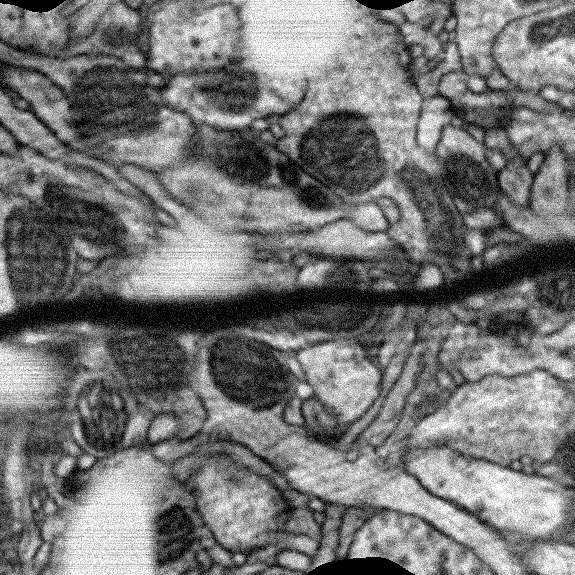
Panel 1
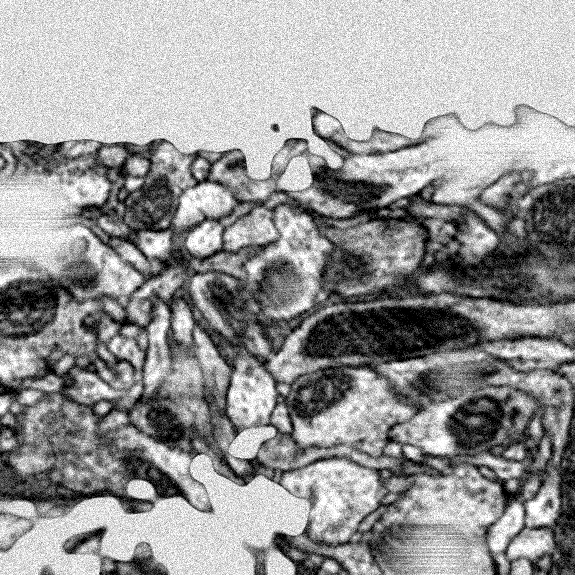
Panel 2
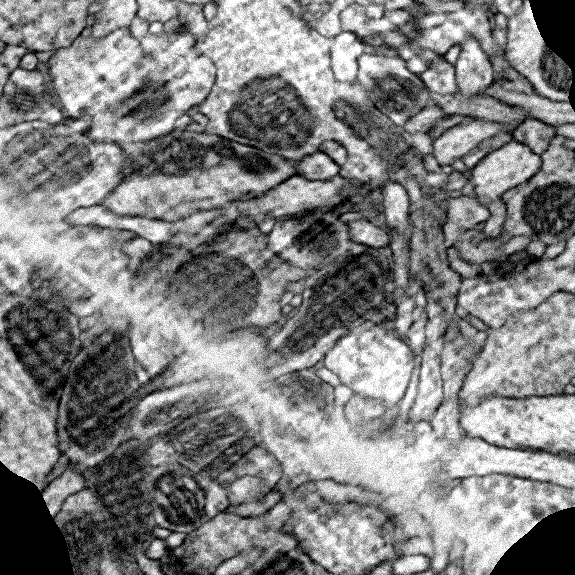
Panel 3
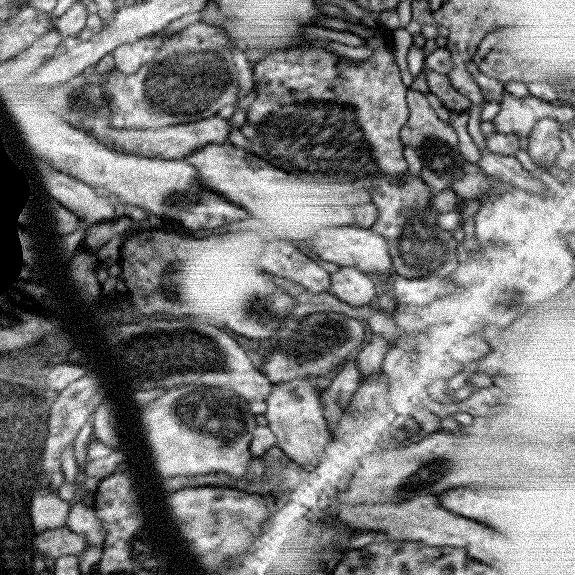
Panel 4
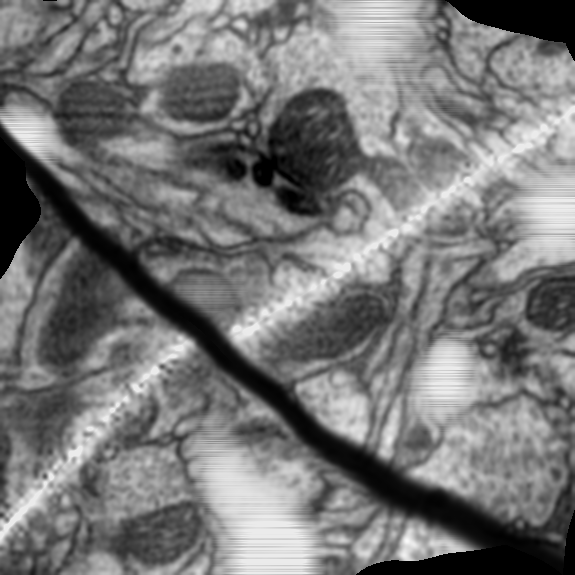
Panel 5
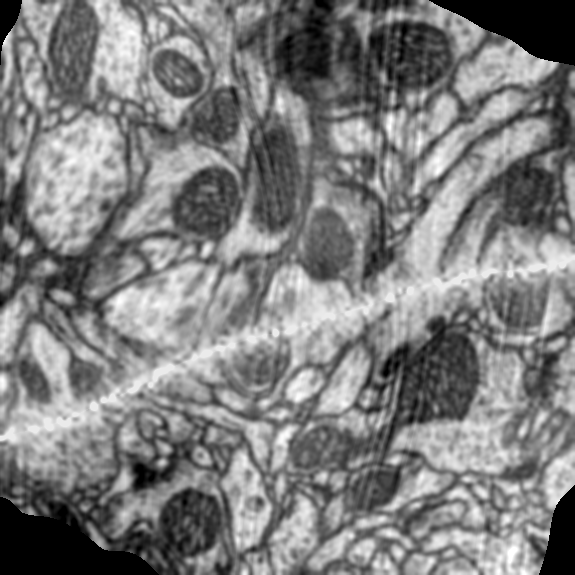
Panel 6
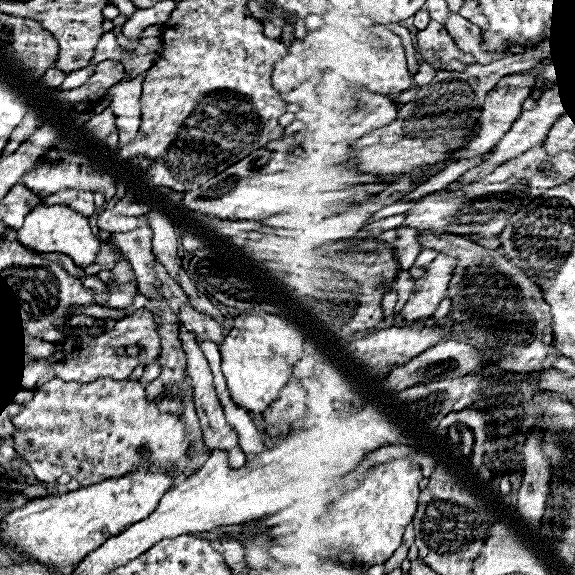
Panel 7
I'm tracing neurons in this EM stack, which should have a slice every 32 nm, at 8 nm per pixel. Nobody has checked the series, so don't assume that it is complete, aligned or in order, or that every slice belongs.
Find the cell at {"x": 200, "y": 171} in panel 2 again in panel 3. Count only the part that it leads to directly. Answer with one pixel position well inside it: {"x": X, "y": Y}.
{"x": 318, "y": 166}

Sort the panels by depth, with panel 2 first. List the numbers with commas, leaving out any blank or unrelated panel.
2, 4, 6, 5, 7, 1, 3

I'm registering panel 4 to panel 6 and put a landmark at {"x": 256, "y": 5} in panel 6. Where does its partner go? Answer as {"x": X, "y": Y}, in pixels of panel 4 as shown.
{"x": 56, "y": 372}

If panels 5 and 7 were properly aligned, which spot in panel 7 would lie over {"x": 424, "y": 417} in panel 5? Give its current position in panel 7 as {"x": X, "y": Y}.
{"x": 166, "y": 372}

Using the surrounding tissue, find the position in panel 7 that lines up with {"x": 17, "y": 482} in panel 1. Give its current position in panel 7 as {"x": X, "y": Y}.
{"x": 535, "y": 500}

